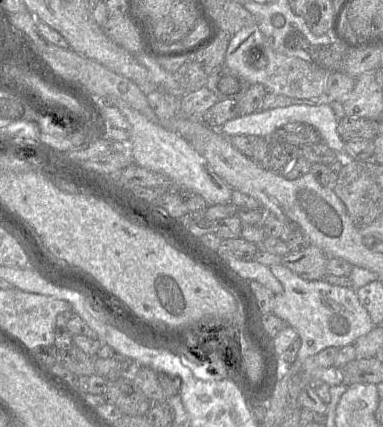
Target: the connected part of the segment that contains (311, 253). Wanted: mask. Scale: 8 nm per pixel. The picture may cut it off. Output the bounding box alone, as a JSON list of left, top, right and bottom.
[281,246,328,280]

